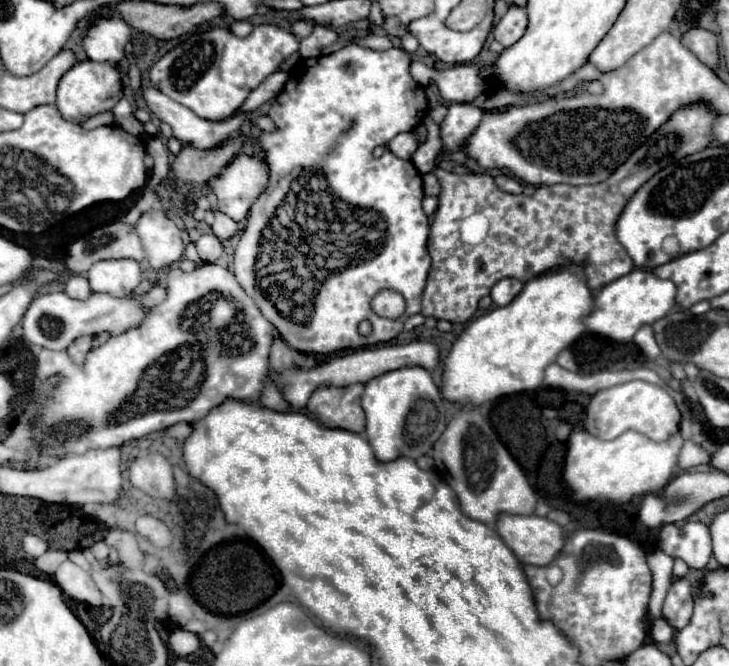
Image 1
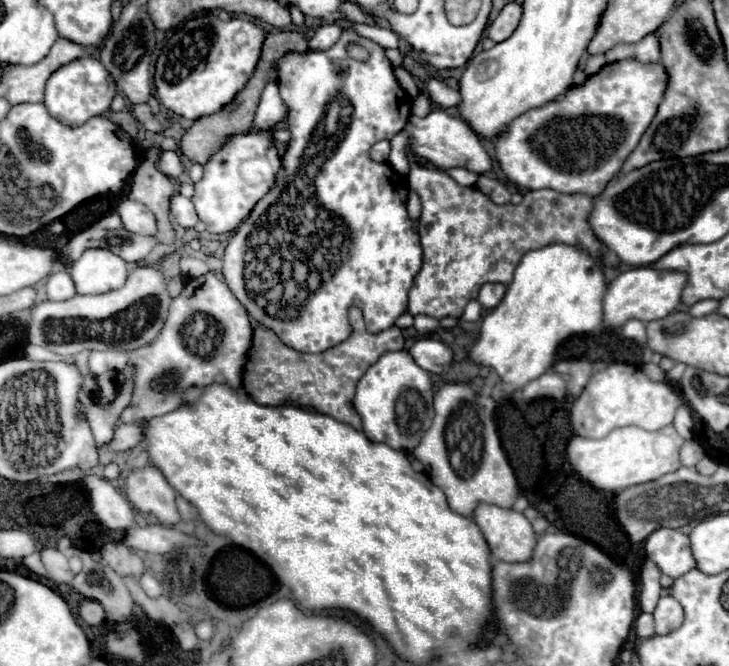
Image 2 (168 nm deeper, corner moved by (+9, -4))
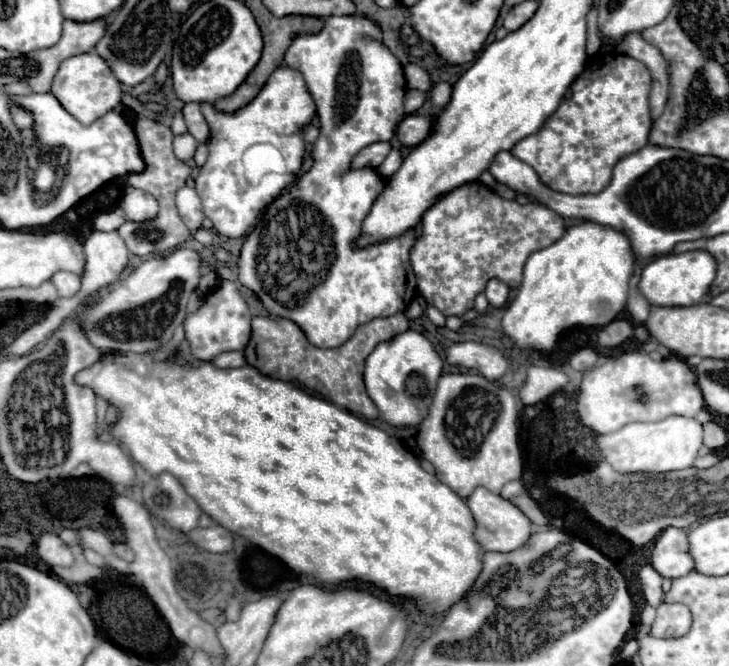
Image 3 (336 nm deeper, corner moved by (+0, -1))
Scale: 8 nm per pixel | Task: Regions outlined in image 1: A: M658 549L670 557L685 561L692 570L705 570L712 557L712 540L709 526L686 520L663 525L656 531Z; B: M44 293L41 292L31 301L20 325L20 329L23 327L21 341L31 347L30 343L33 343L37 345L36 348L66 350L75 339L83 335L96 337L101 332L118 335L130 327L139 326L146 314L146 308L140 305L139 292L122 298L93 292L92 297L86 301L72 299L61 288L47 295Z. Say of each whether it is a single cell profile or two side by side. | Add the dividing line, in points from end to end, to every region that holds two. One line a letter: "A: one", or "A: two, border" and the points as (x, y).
A: one
B: one

